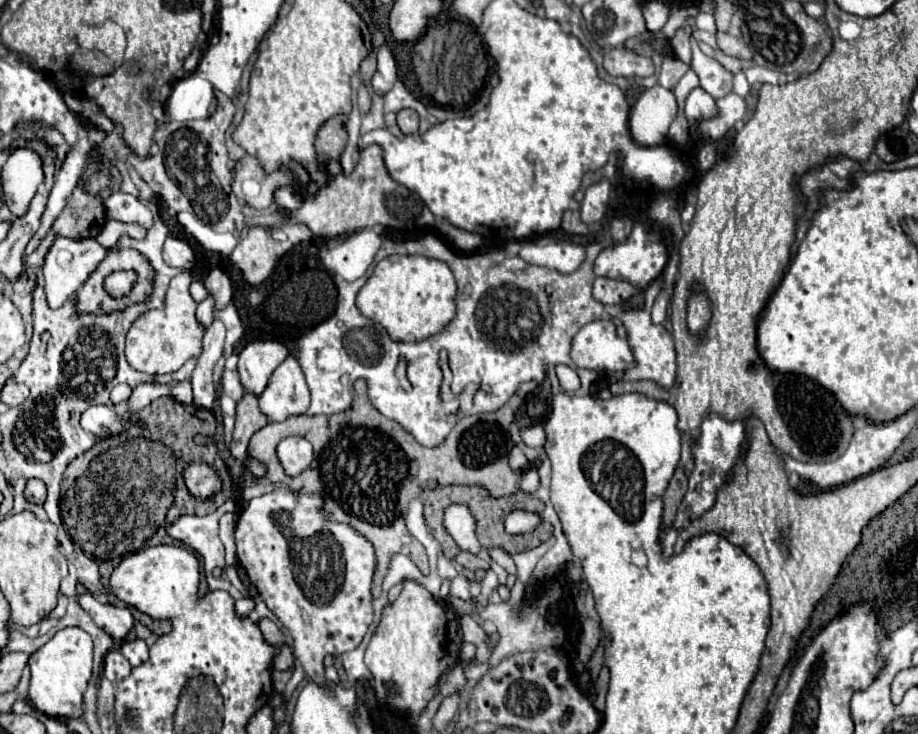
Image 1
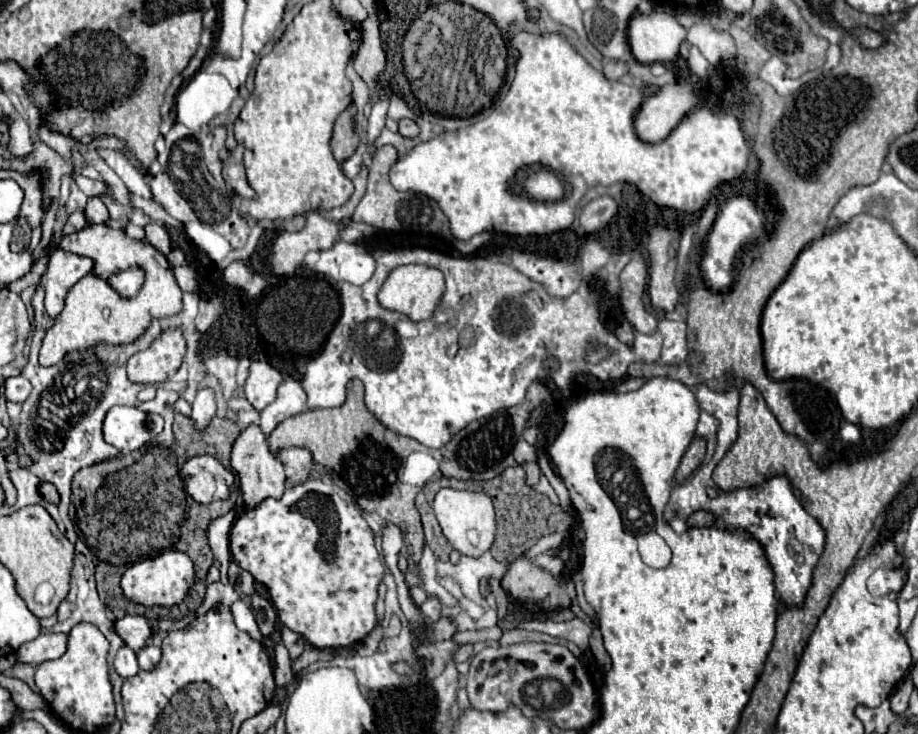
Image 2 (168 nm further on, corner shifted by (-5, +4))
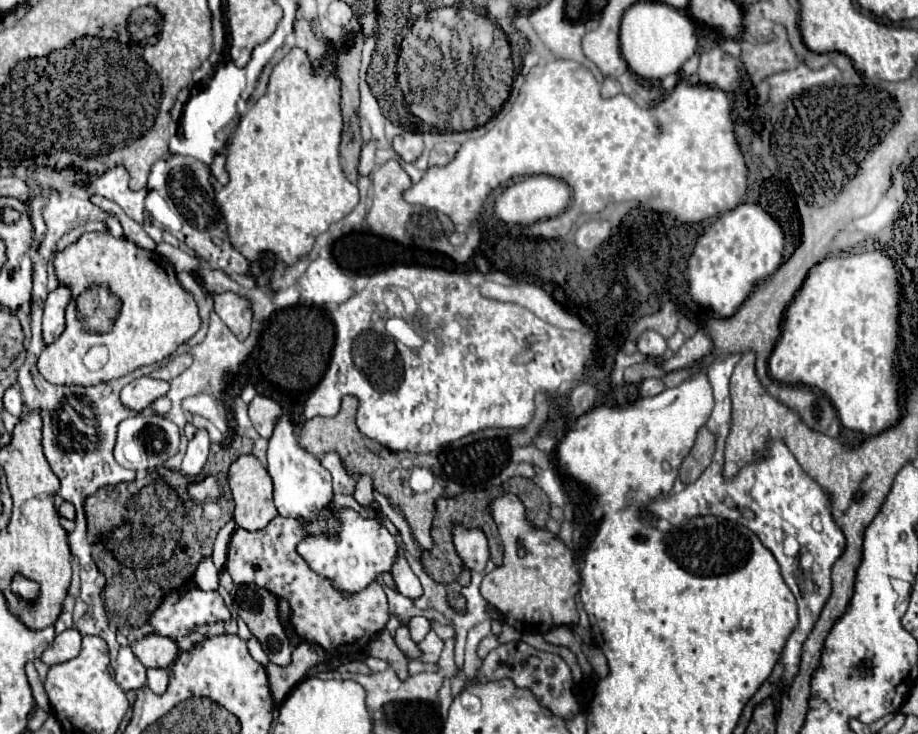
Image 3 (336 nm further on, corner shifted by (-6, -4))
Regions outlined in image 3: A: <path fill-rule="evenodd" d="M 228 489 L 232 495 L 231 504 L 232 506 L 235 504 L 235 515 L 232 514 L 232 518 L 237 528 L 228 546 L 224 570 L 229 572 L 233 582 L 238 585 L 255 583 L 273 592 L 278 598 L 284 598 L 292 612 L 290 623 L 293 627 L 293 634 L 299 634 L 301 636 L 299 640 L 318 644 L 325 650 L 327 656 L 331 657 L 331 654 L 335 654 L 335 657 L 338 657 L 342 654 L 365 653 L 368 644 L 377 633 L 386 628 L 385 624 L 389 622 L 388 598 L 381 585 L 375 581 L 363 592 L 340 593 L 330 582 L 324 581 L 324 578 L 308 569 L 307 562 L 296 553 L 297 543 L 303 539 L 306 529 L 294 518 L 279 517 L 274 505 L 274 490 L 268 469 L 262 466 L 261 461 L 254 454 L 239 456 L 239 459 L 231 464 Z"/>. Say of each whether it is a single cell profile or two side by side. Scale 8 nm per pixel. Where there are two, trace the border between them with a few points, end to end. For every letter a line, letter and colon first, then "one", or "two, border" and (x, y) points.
A: two, border (278, 515), (273, 517), (261, 529), (248, 531), (237, 528)

